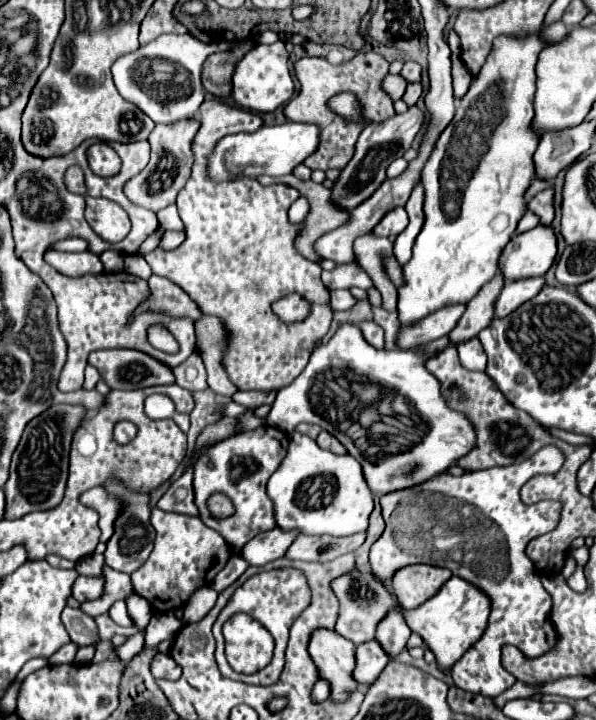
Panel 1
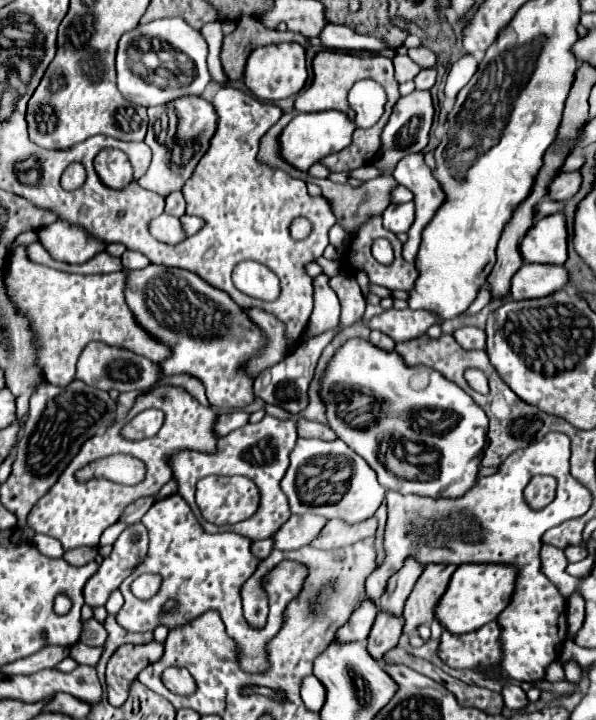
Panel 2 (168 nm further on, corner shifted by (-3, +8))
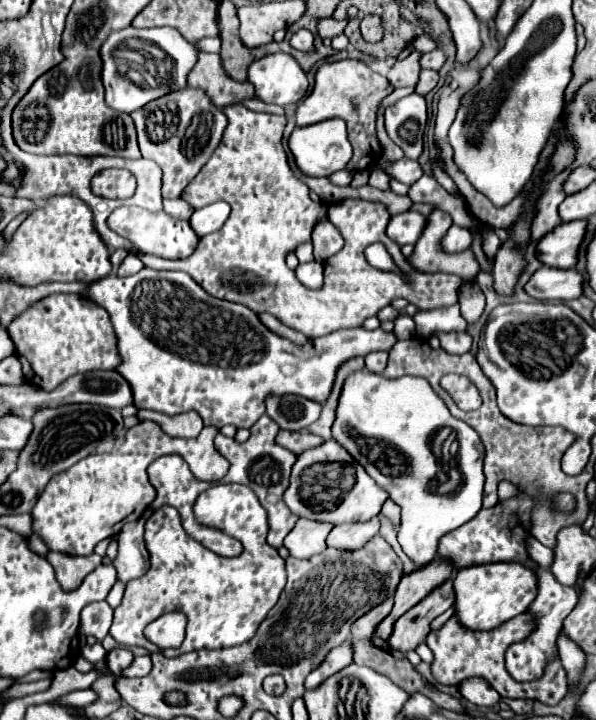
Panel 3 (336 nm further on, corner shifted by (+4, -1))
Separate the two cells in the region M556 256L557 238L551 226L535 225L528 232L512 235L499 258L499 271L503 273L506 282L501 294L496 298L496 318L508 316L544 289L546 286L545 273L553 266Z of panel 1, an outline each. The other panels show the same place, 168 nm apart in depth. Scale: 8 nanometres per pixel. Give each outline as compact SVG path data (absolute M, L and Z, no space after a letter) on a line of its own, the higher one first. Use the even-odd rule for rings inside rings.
M535 225L528 232L514 233L501 251L499 271L506 281L545 277L557 256L557 238L551 226Z
M543 276L506 281L501 294L496 298L496 318L504 318L525 302L531 301L545 286L546 280Z

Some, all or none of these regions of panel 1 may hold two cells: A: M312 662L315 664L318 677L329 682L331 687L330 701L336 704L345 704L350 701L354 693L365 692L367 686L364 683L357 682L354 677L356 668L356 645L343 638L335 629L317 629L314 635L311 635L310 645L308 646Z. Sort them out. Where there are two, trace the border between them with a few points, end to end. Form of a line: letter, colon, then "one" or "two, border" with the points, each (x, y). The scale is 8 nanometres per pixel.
A: one

